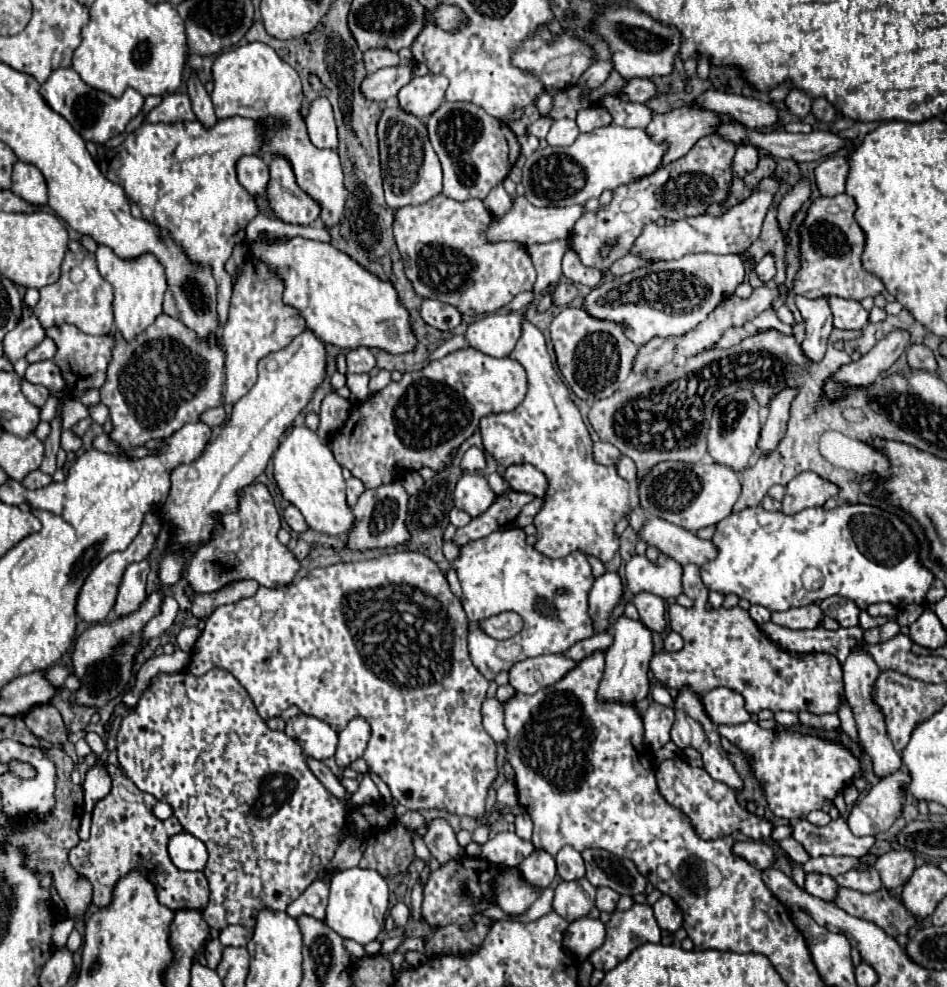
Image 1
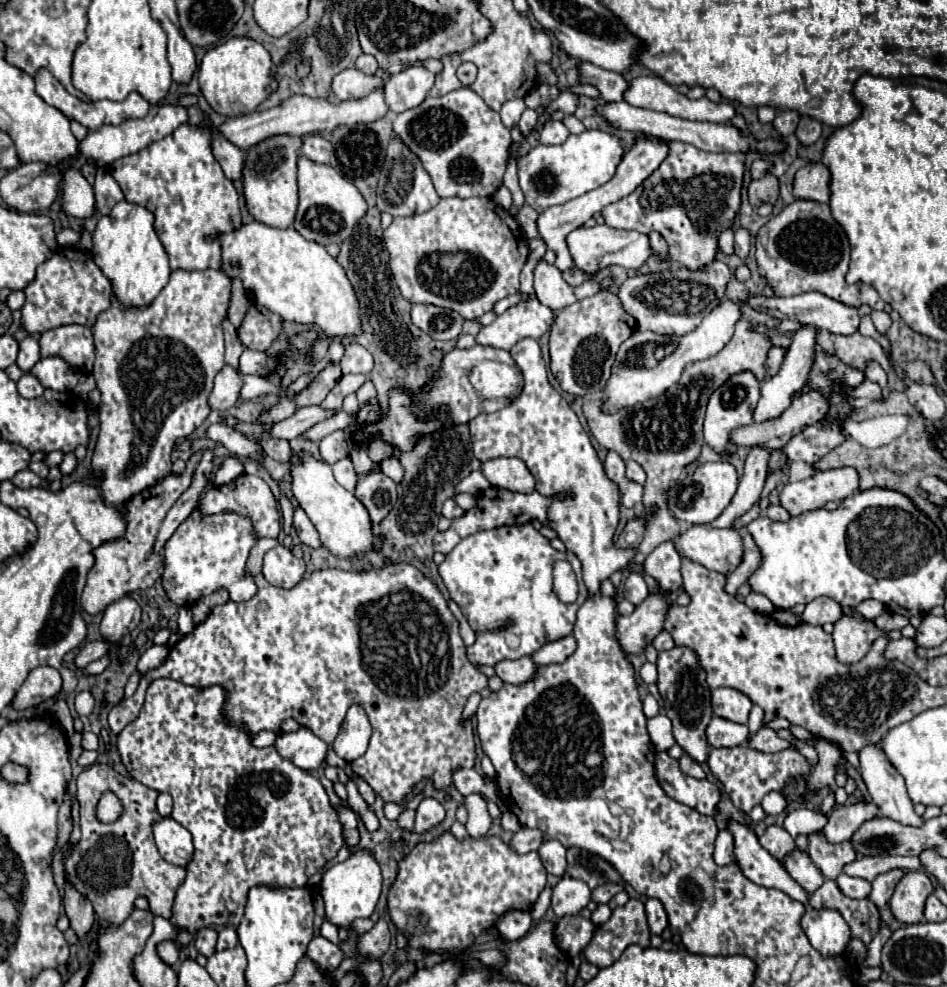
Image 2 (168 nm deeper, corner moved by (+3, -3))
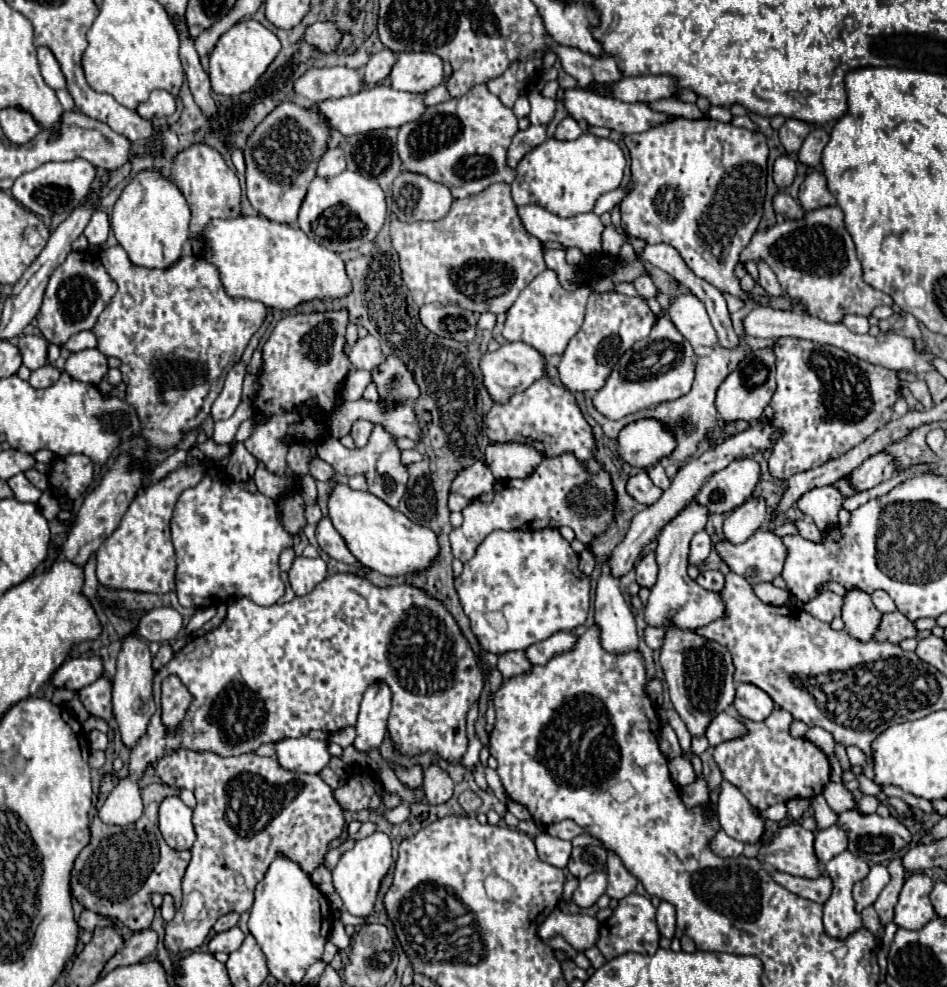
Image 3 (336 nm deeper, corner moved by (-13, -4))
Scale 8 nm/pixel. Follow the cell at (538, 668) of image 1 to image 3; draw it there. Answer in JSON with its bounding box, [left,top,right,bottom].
[498,652,532,680]

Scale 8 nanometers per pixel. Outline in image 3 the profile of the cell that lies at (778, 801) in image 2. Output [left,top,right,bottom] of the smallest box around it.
[786,798,812,822]

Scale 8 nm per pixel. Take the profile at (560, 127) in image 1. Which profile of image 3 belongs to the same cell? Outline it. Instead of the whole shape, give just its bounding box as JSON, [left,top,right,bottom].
[554,116,582,140]

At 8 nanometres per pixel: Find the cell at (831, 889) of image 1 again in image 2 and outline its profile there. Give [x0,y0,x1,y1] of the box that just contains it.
[782,849,824,893]

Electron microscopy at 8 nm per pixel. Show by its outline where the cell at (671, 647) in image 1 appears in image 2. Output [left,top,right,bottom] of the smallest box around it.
[652,631,674,651]

